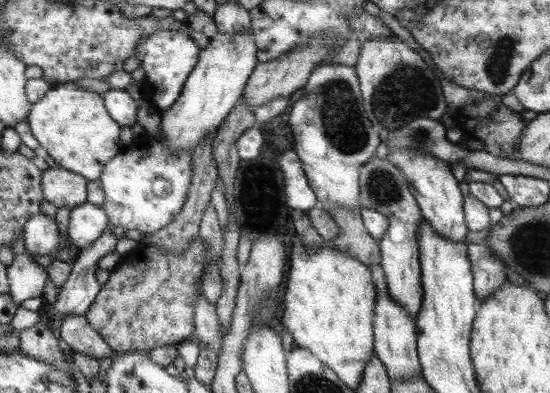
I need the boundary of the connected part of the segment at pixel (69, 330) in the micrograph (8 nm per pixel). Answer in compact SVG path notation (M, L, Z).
M84 315L65 316L61 318L59 338L74 352L85 354L89 358L107 358L113 355L113 350L103 339L87 324Z

